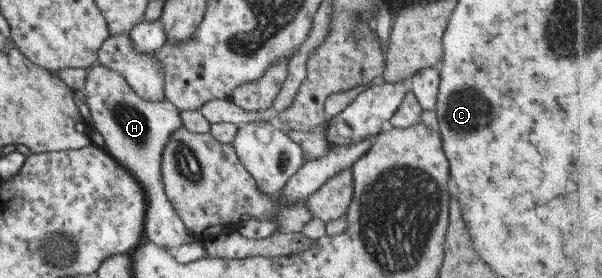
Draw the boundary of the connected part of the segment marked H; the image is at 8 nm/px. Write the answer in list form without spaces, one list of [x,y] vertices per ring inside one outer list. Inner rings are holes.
[[[94,64],[87,71],[83,92],[92,128],[104,139],[105,152],[140,184],[145,193],[145,239],[170,252],[194,242],[192,234],[168,201],[161,172],[165,147],[171,137],[184,127],[181,111],[166,98],[162,101],[143,100],[121,75],[108,68]]]

